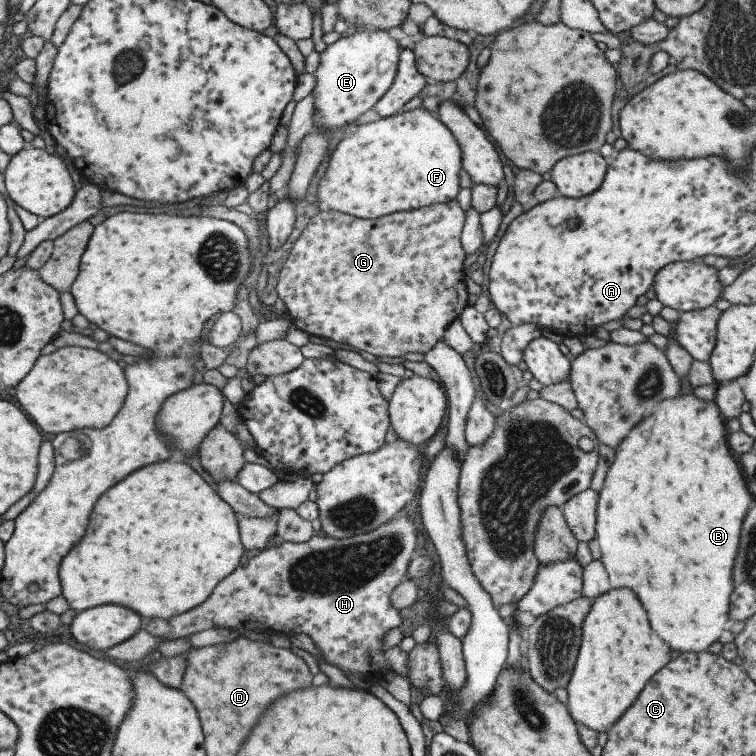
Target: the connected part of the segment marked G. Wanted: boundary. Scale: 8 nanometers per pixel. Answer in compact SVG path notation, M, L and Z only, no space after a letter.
M455 199L415 210L394 212L383 216L383 218L375 218L375 220L361 220L337 211L318 212L306 222L305 228L297 237L283 266L281 266L281 270L277 274L275 294L283 302L285 312L293 326L305 334L351 346L358 353L369 353L375 358L399 358L399 356L402 357L411 352L426 353L433 348L435 342L442 340L447 325L458 318L467 305L467 298L469 298L463 282L465 276L463 260L467 253L463 252L459 242L461 228L463 228L463 215L464 212L459 208Z

